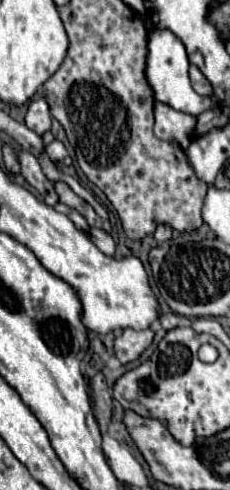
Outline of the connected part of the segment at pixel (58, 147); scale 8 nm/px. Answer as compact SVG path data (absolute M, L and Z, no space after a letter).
M57 139L46 145L45 151L53 162L62 162L65 155L68 154L65 145L61 141L57 141Z

